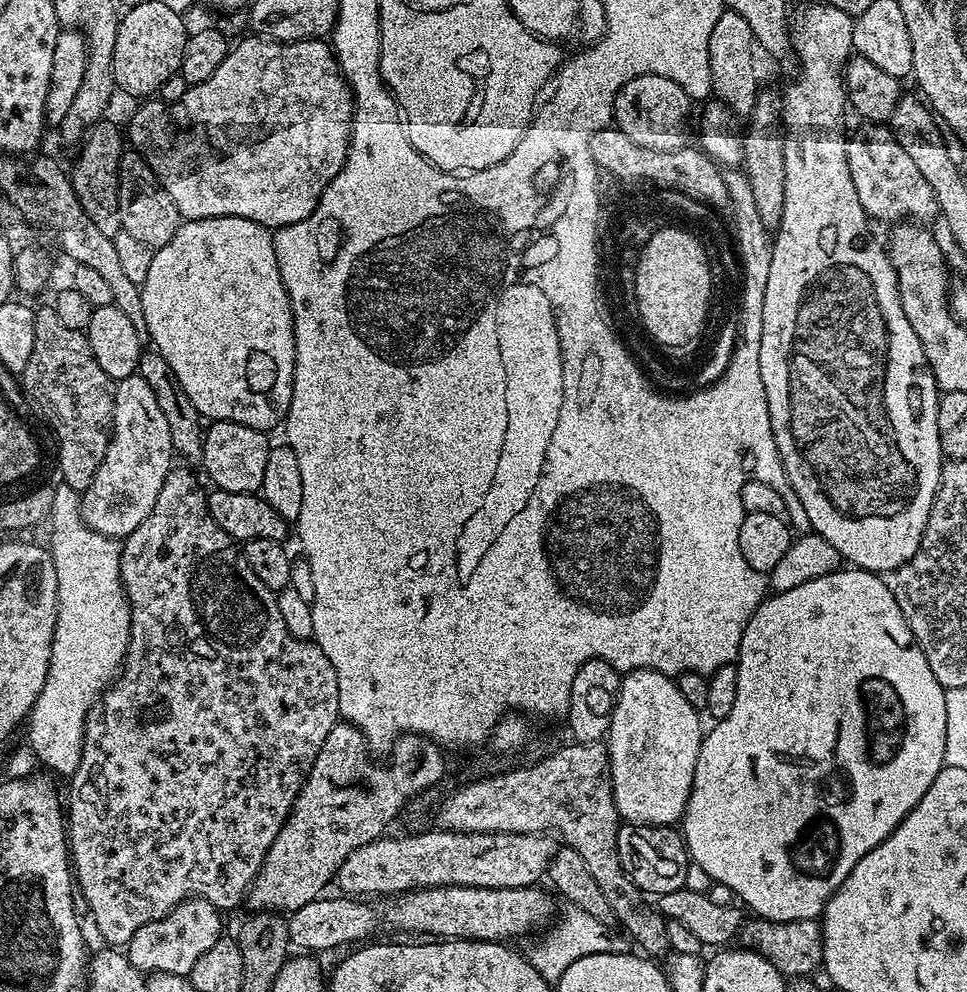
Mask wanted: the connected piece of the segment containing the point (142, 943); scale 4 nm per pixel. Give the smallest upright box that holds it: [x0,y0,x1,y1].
[126,898,222,976]

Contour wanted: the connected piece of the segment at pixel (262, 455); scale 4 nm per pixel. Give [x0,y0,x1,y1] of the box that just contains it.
[202,420,270,494]

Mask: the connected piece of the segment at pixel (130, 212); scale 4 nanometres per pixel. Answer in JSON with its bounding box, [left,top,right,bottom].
[118,150,182,249]

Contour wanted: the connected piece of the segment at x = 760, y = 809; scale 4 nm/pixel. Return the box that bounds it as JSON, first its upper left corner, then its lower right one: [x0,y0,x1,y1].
[682,566,946,924]

